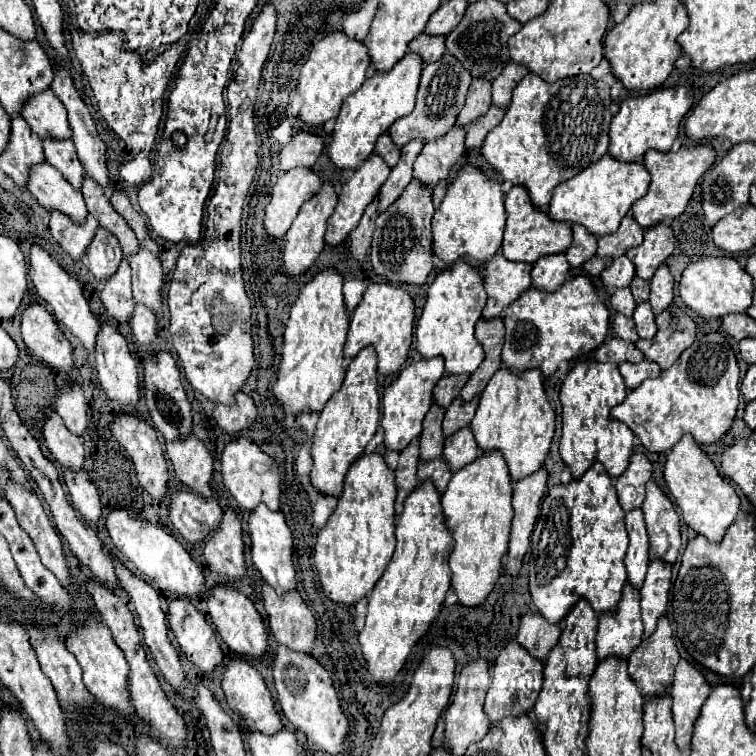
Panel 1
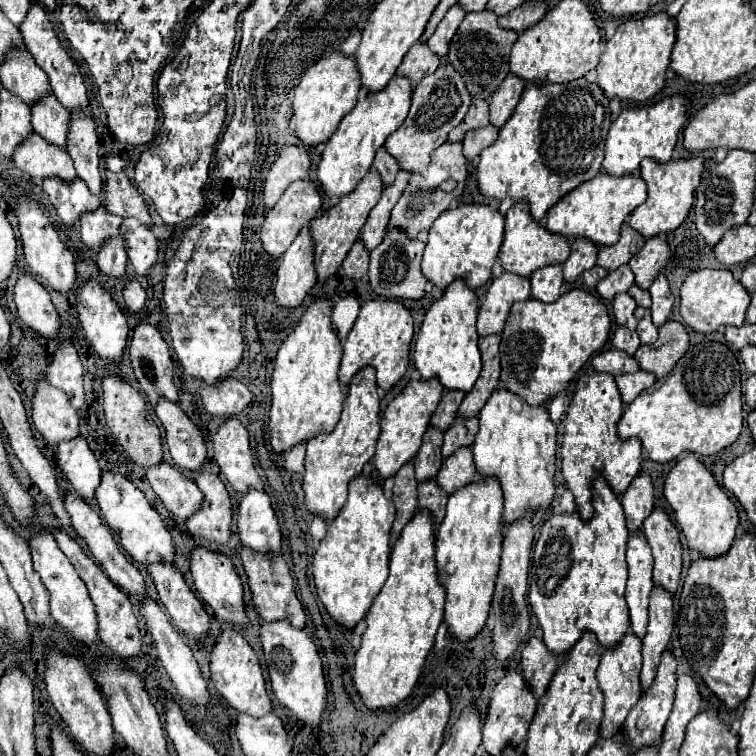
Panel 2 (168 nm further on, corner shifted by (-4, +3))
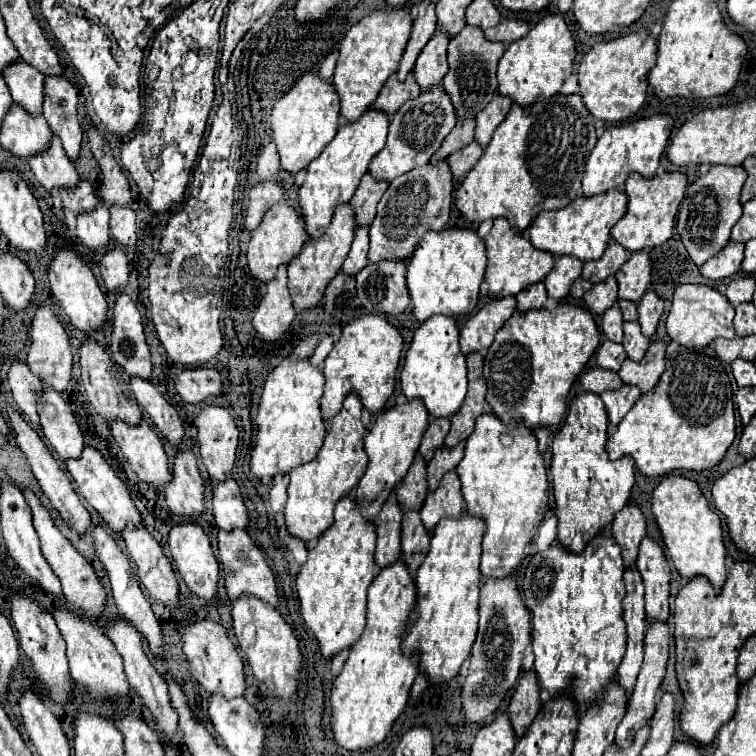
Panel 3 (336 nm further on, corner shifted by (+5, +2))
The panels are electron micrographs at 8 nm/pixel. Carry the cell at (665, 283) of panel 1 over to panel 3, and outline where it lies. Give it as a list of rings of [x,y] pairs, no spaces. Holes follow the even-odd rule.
[[[647,290],[637,304],[637,310],[639,310],[641,332],[647,338],[651,338],[655,334],[655,328],[657,328],[661,314],[663,314],[663,300],[657,296],[655,290]]]

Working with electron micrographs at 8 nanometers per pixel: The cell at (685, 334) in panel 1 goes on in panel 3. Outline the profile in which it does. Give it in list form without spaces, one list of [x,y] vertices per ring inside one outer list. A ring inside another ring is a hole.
[[[655,338],[647,354],[643,356],[643,360],[635,362],[629,358],[623,362],[619,370],[621,380],[625,384],[639,386],[641,392],[649,392],[665,372],[665,348],[667,348],[667,342],[661,338]]]

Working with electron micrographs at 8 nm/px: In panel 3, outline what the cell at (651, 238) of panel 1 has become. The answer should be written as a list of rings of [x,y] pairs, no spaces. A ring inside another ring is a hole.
[[[645,250],[631,252],[629,260],[615,274],[619,284],[619,298],[639,302],[651,284],[651,256]]]

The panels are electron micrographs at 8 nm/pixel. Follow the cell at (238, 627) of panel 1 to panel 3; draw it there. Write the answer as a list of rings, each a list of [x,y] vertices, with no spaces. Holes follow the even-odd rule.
[[[179,524],[169,532],[169,548],[173,562],[177,566],[179,576],[187,584],[187,588],[203,600],[213,600],[217,596],[217,580],[219,580],[219,564],[213,554],[211,542],[199,524]]]

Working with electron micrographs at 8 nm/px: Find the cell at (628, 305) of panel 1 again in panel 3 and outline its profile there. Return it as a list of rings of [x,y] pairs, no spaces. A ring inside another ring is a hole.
[[[617,302],[605,310],[605,314],[601,318],[601,330],[613,342],[623,340],[623,314],[621,314],[621,308]]]

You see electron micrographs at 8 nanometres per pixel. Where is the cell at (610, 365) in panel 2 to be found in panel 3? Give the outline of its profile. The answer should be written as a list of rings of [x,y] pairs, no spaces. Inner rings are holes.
[[[599,366],[587,368],[579,376],[579,382],[581,382],[583,390],[595,392],[595,394],[601,394],[603,390],[617,390],[623,384],[623,380],[619,378],[619,374],[615,370],[603,370]]]

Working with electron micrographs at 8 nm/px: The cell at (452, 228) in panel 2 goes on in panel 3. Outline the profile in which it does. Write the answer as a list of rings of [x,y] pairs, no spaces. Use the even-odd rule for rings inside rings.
[[[445,228],[441,232],[429,230],[425,238],[419,242],[417,250],[407,262],[407,288],[413,300],[413,312],[417,320],[427,320],[427,316],[433,314],[447,314],[447,316],[459,316],[469,314],[477,306],[479,298],[479,286],[485,276],[485,242],[483,238],[471,230],[471,228]]]

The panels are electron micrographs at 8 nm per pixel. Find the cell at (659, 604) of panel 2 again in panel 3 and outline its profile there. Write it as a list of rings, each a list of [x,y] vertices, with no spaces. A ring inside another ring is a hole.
[[[655,620],[655,622],[651,622],[647,626],[647,632],[645,632],[645,660],[643,660],[643,666],[639,670],[635,690],[633,690],[633,694],[629,698],[627,712],[625,712],[623,720],[621,720],[621,724],[617,726],[615,742],[619,742],[619,746],[629,746],[631,738],[633,738],[633,732],[639,730],[639,726],[643,726],[643,722],[647,722],[647,718],[653,716],[653,712],[655,712],[655,692],[657,692],[659,684],[663,682],[667,658],[669,658],[669,626],[665,622]]]

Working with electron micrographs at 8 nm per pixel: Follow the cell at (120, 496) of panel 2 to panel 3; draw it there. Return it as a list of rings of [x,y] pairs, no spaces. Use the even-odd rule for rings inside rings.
[[[87,446],[79,460],[67,462],[67,470],[75,478],[75,484],[77,484],[79,492],[83,494],[83,498],[89,502],[89,506],[93,506],[99,512],[99,516],[103,518],[105,526],[115,536],[121,536],[129,524],[133,524],[135,528],[143,528],[141,512],[137,510],[133,498],[129,496],[129,490],[125,486],[125,482],[113,472],[113,468],[103,460],[103,456],[95,448]]]

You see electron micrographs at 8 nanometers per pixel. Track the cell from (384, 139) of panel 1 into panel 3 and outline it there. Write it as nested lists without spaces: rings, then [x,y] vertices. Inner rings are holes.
[[[369,172],[363,174],[359,188],[353,194],[353,198],[351,198],[351,206],[353,206],[355,214],[357,214],[357,226],[373,222],[375,206],[381,200],[381,196],[387,190],[387,186],[389,186],[389,182],[377,180]]]

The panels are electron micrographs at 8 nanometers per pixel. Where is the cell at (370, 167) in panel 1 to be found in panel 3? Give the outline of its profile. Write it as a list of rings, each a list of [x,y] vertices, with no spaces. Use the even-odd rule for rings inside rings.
[[[345,202],[335,210],[325,234],[319,238],[309,238],[303,244],[301,252],[291,260],[291,264],[289,264],[289,292],[291,292],[293,306],[297,312],[301,312],[305,308],[313,308],[321,302],[327,284],[339,272],[339,268],[351,248],[353,234],[355,234],[355,210],[351,210],[349,202]]]

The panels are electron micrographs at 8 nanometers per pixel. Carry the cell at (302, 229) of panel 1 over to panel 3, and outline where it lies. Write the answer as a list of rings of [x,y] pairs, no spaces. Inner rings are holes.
[[[281,264],[275,278],[267,284],[267,292],[257,306],[253,326],[263,340],[279,340],[295,318],[287,280],[287,264]]]

